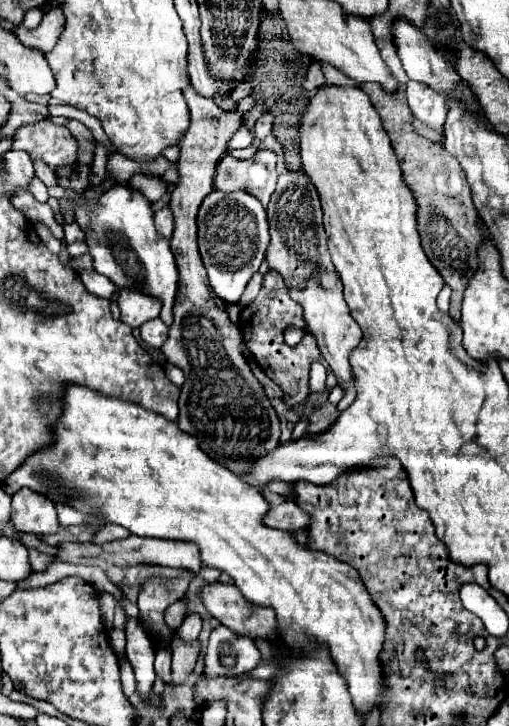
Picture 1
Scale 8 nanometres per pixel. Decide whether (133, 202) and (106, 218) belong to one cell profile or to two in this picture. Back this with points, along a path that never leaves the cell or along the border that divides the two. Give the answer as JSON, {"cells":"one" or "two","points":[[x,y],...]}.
{"cells":"one","points":[[128,208]]}

